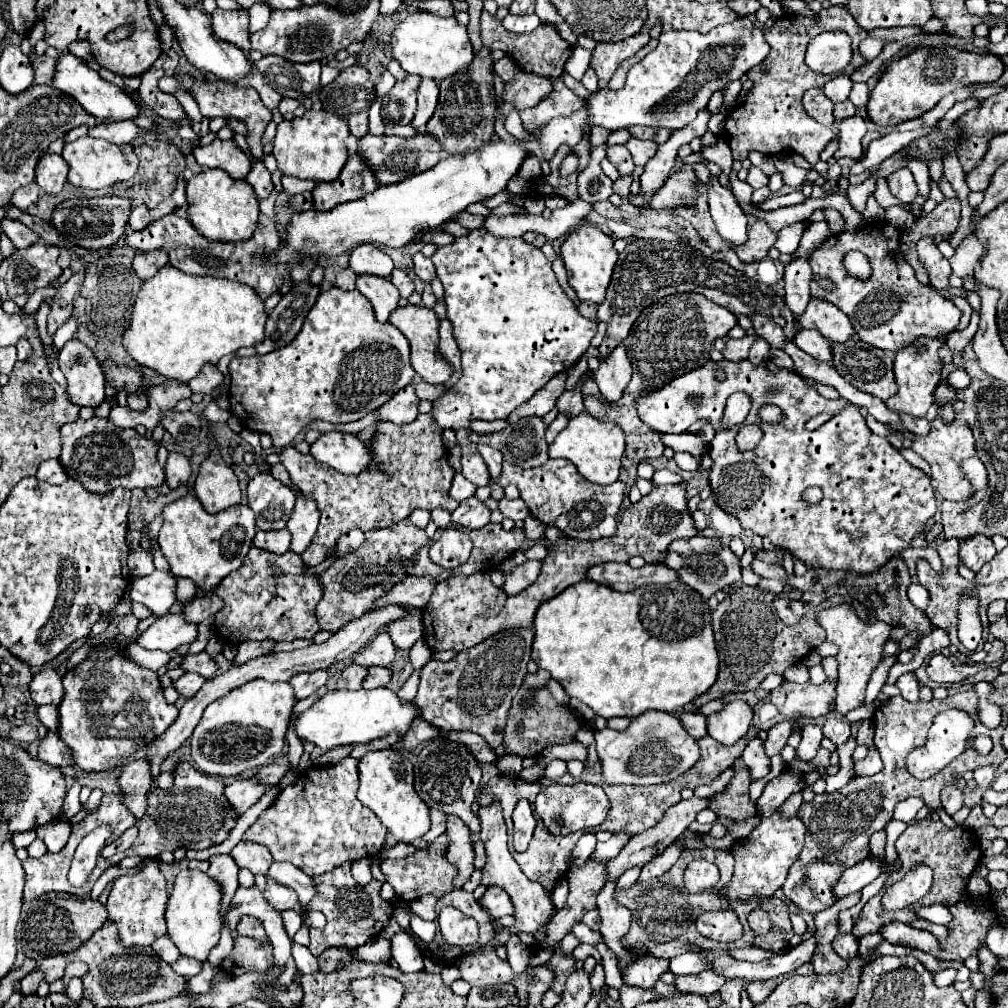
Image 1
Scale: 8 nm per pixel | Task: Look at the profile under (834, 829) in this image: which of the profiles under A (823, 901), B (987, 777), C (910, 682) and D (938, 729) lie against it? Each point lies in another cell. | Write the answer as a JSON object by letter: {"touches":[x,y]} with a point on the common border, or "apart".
{"A":{"touches":[822,861]},"B":{"touches":[986,765]},"C":{"touches":[907,699]},"D":{"touches":[924,744]}}

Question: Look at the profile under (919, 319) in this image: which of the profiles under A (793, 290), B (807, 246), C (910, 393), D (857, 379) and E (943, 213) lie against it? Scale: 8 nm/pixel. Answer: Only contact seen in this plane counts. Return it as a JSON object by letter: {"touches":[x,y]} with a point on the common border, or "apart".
{"A":{"touches":[809,267]},"B":{"touches":[819,245]},"C":{"touches":[915,339]},"D":{"touches":[873,345]},"E":{"touches":[909,263]}}

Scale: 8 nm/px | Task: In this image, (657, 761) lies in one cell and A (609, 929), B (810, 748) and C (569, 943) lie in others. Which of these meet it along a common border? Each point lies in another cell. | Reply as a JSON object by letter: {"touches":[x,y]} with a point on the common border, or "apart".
{"A":"apart","B":"apart","C":"apart"}

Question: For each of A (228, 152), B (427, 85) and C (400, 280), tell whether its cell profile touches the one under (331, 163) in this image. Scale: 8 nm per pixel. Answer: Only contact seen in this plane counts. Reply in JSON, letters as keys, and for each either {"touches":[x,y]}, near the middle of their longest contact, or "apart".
{"A":"apart","B":"apart","C":"apart"}

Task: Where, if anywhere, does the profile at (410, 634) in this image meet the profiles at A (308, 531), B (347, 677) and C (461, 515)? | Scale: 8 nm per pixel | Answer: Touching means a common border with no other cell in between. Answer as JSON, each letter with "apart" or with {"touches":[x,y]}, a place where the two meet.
{"A":"apart","B":"apart","C":"apart"}

